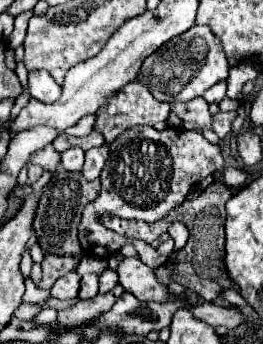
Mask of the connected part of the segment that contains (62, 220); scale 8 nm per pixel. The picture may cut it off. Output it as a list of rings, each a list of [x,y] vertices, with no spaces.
[[[57,170],[53,180],[43,188],[39,196],[39,204],[35,210],[35,220],[33,220],[33,230],[37,234],[37,242],[45,252],[55,252],[55,254],[79,254],[81,246],[77,240],[77,224],[79,216],[83,212],[83,206],[95,196],[99,196],[99,180],[85,180],[81,172],[67,172],[67,170]]]

